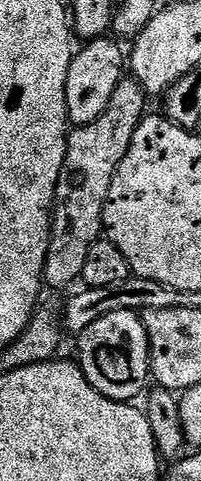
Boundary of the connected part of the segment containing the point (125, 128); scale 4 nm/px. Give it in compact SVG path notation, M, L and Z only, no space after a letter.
M124 79L120 87L116 87L108 103L108 111L104 111L100 119L69 130L66 139L66 166L60 171L56 187L50 222L50 246L42 272L49 288L51 285L54 289L62 289L73 281L77 282L84 271L92 243L103 236L102 220L108 187L112 187L120 159L128 155L136 127L140 127L143 117L147 116L146 101L148 102L148 95L141 85L133 79Z

